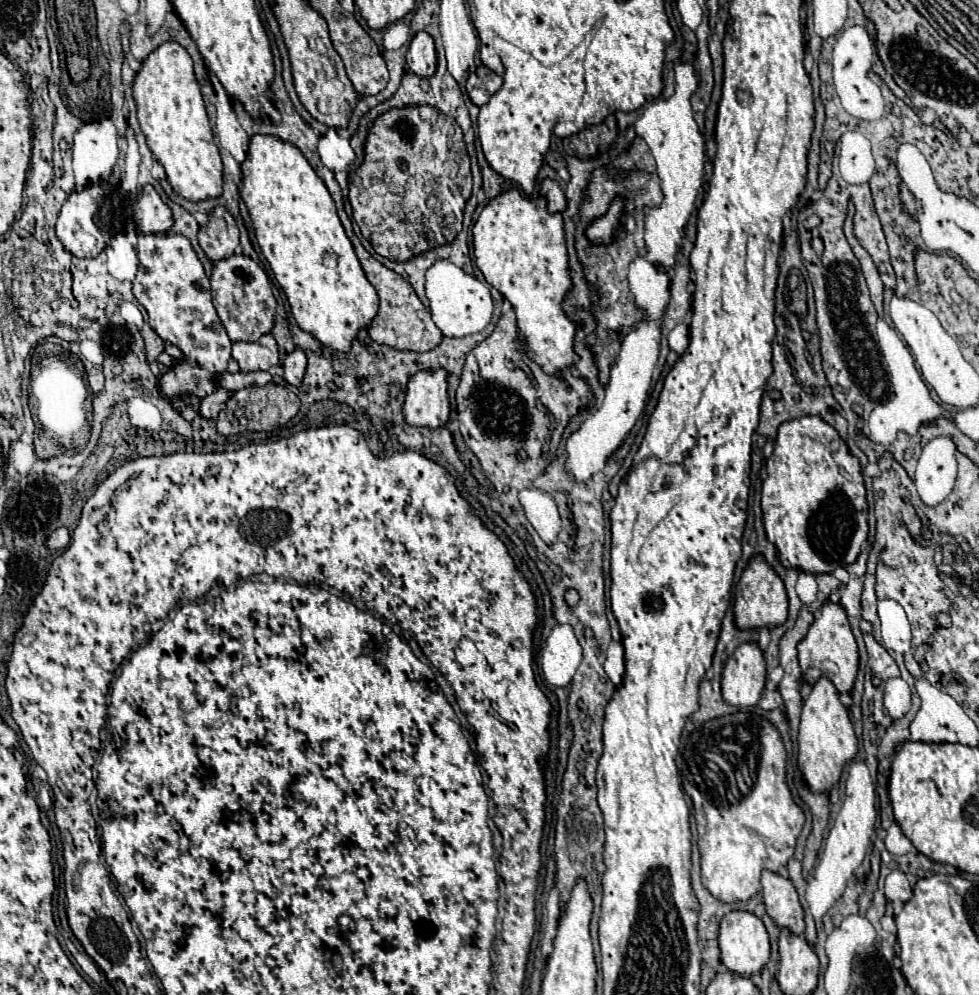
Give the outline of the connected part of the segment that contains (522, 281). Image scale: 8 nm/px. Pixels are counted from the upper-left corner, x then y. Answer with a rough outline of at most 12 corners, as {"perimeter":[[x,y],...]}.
{"perimeter":[[509,189],[473,227],[475,261],[529,357],[571,365],[561,213]]}

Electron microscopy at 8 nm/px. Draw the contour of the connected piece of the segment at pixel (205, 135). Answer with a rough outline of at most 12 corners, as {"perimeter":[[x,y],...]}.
{"perimeter":[[165,41],[133,79],[137,119],[189,201],[221,155],[189,53]]}

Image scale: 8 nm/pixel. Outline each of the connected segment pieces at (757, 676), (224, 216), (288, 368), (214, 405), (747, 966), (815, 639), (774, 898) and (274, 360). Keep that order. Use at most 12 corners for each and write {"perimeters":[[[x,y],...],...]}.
{"perimeters":[[[741,643],[727,659],[723,699],[757,705],[765,687],[765,657]],[[217,205],[199,227],[199,245],[213,261],[233,255],[239,229]],[[301,349],[283,361],[285,381],[301,385],[307,359]],[[221,391],[205,397],[199,405],[203,419],[215,419],[225,409],[231,391]],[[749,911],[719,925],[723,965],[751,977],[769,961],[769,935]],[[841,603],[799,643],[803,677],[851,691],[859,653]],[[763,871],[763,903],[779,927],[803,935],[803,907],[789,877]],[[271,333],[259,341],[235,341],[241,371],[269,371],[279,365]]]}

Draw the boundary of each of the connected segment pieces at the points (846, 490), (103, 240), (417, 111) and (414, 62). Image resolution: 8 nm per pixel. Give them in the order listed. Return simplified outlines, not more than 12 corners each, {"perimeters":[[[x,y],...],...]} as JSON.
{"perimeters":[[[817,415],[779,425],[761,507],[785,567],[867,539],[859,459]],[[103,181],[71,191],[55,231],[97,257],[133,219],[167,235],[173,213],[151,183],[133,197]],[[391,107],[349,173],[391,261],[453,243],[471,197],[457,121]],[[415,33],[407,65],[419,77],[435,73],[437,55],[429,33]]]}

